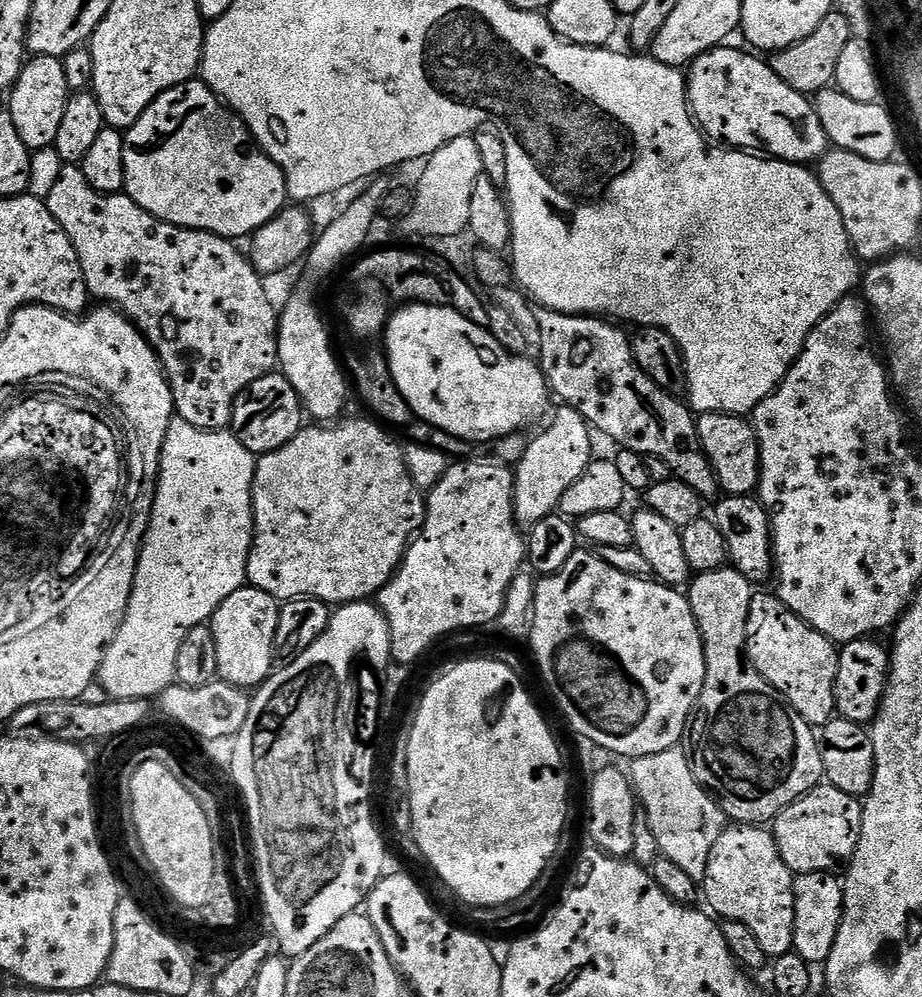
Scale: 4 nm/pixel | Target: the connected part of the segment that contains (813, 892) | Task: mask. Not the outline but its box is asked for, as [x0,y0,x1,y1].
[793,872,844,966]

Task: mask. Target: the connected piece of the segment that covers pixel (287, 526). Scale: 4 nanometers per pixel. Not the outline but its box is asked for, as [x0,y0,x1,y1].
[247,419,426,606]

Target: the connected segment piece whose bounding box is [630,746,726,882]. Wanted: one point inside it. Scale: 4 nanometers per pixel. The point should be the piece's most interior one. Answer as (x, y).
(685, 820)

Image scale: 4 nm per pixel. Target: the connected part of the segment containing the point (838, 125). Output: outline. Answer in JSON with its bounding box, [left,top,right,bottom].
[814,86,896,161]

